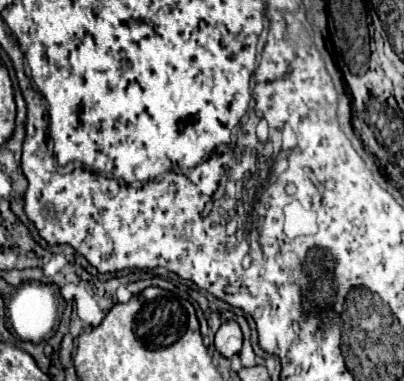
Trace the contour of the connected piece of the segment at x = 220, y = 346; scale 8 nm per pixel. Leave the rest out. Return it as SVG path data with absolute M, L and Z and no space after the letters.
M236 321L224 323L224 325L218 329L218 333L216 333L214 345L216 345L216 349L218 349L226 359L232 359L232 357L242 349L242 331L240 331L238 323L236 323Z

